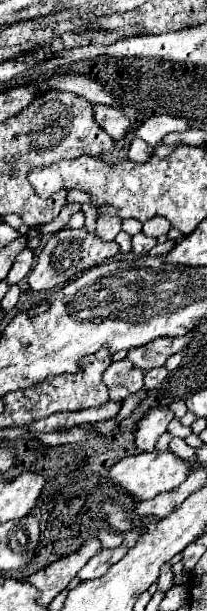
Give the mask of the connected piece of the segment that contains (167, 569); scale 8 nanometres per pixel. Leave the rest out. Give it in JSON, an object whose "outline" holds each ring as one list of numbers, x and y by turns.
{"outline":[[165,563,161,567,161,575,157,579,157,585,161,591,167,591,167,589,171,589,171,583,173,583,173,567,169,563]]}

